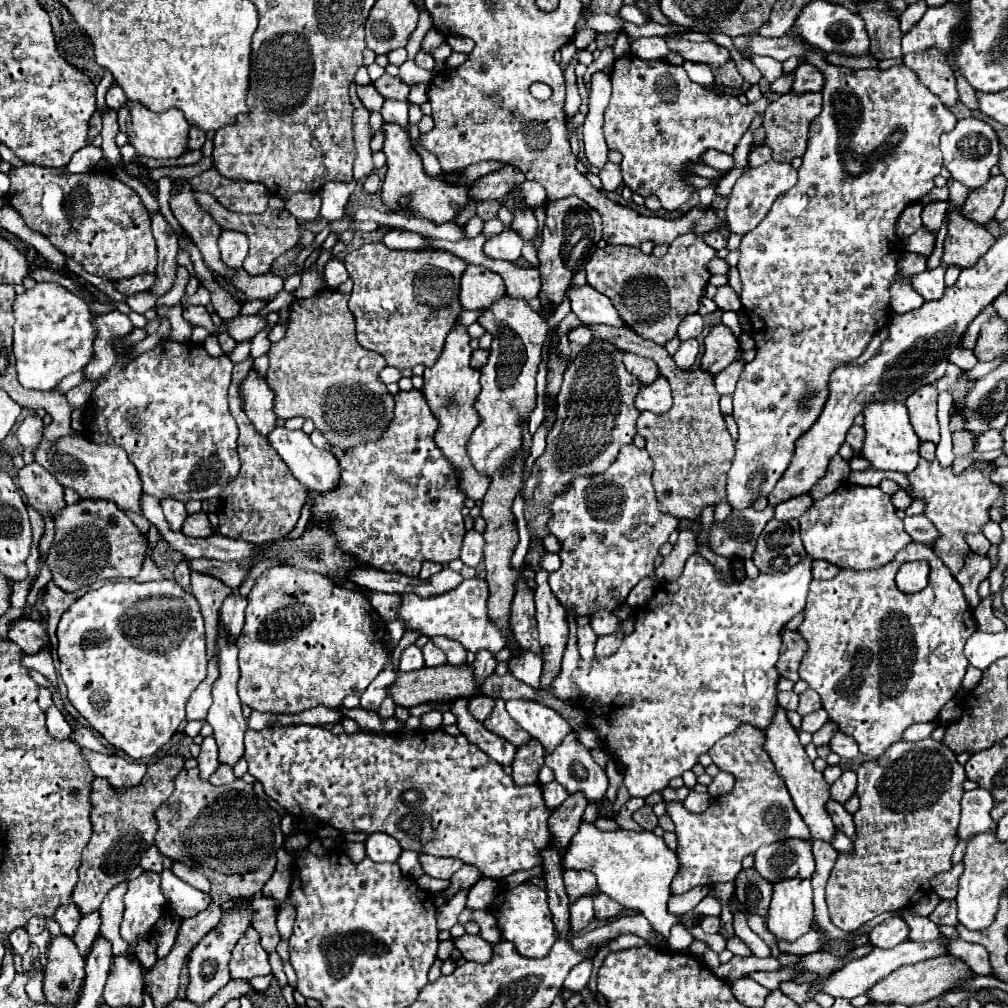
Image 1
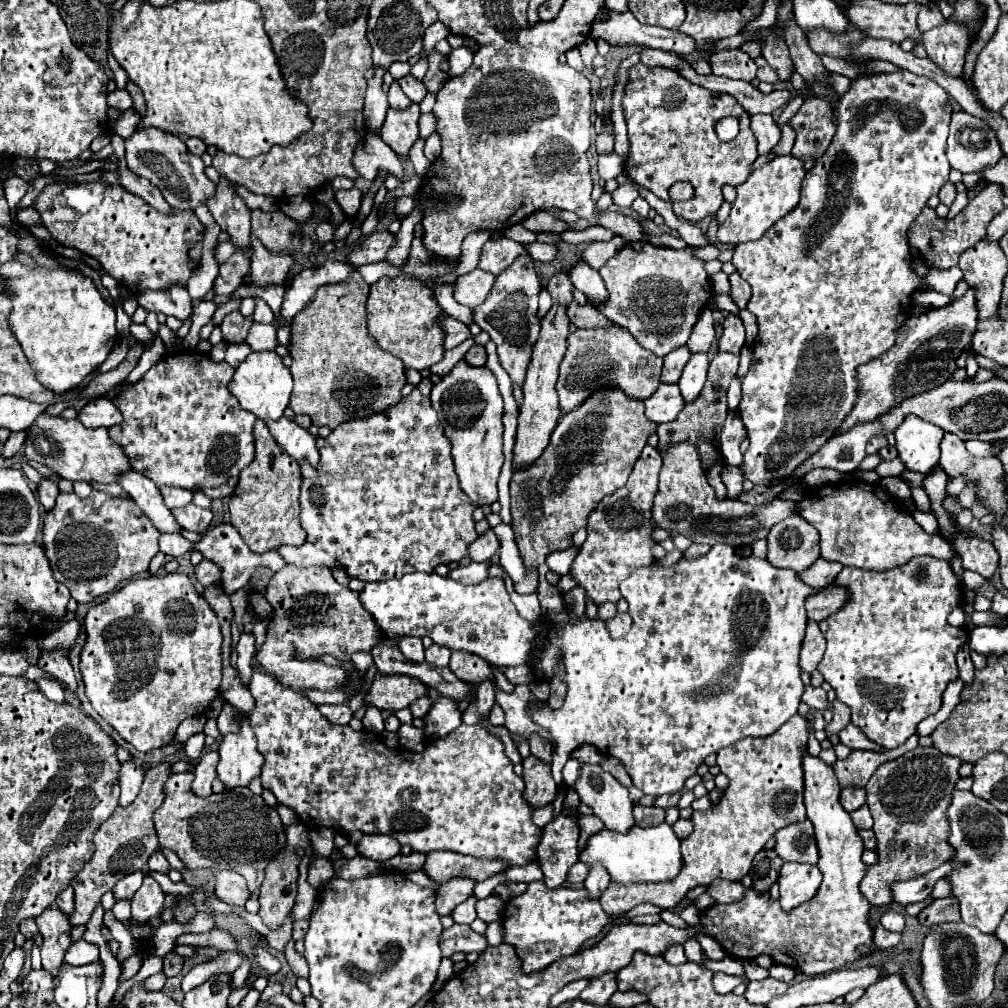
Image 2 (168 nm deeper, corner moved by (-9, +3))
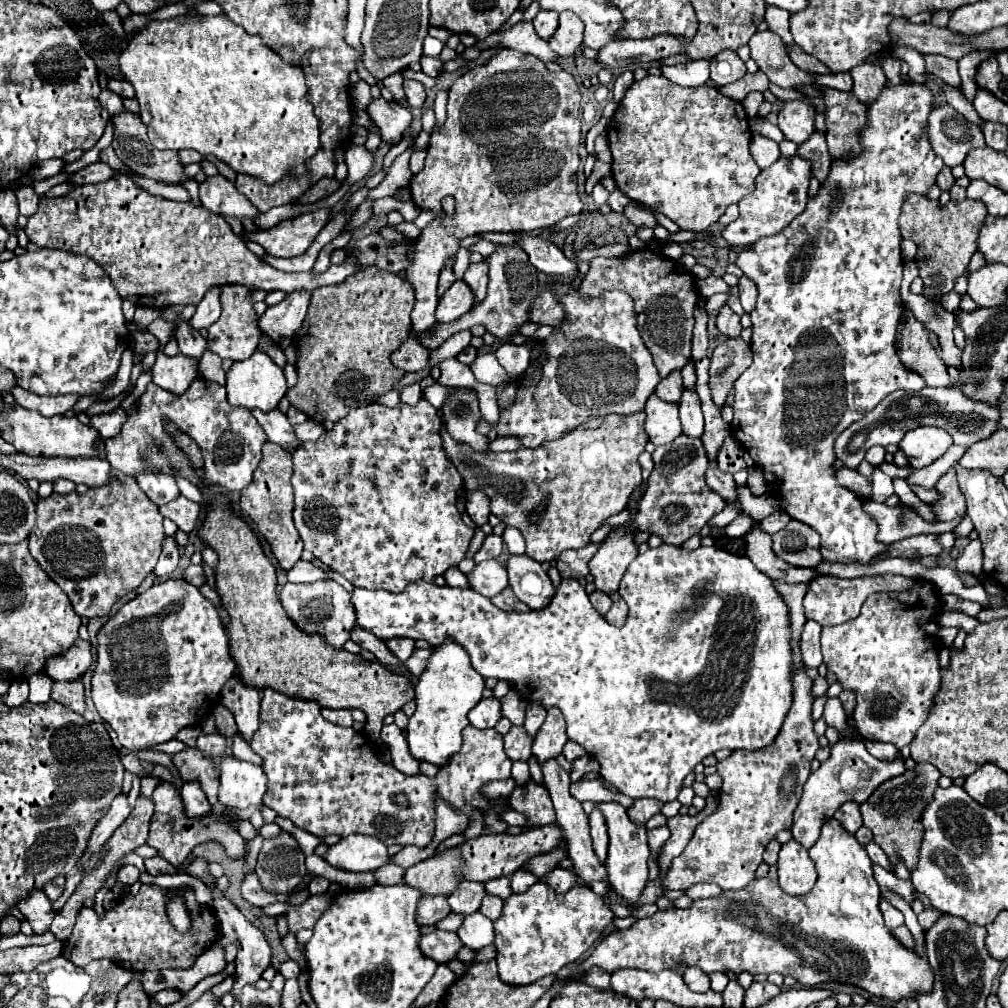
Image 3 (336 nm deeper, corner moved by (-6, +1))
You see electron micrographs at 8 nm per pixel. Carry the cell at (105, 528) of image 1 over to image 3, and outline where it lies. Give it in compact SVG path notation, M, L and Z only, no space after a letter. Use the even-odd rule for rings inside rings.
M121 472L121 482L119 480L113 480L105 486L99 486L99 488L89 488L85 494L77 494L77 492L71 492L71 494L57 494L53 492L51 496L47 498L37 498L37 526L35 530L29 534L29 550L33 554L33 558L39 562L39 566L47 572L47 576L69 596L71 604L73 604L73 610L83 616L83 618L101 618L101 616L107 616L113 608L113 604L123 598L125 594L129 594L131 590L137 590L139 584L145 580L145 576L155 568L157 564L157 558L161 556L161 550L163 550L163 540L165 540L165 532L163 532L163 518L157 510L157 506L153 502L149 502L149 498L145 498L145 492L141 492L141 488L137 486L135 478L133 476L127 476Z

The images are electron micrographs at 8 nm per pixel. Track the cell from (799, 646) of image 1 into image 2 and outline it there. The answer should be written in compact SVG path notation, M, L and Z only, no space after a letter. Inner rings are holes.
M808 620L806 626L806 636L802 640L802 650L800 650L800 668L808 674L812 674L822 660L822 654L826 650L826 640L818 628L816 622Z

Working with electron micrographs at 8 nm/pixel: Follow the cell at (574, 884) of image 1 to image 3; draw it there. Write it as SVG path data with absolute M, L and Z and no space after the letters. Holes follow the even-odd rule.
M557 868L557 870L553 870L551 874L543 876L543 882L549 884L549 886L555 890L555 894L565 894L571 886L577 884L577 876L575 876L573 872L569 872L569 870Z

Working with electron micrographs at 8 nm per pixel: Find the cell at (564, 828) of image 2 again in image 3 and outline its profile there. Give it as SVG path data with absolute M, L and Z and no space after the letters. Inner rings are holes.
M555 850L553 854L541 854L541 856L537 856L537 858L531 858L523 870L527 870L527 872L535 874L537 878L541 878L541 876L549 874L551 870L555 870L557 864L559 864L565 856L567 856L565 850Z

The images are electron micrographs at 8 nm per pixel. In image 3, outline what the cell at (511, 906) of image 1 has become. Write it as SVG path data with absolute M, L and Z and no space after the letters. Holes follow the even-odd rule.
M537 882L527 892L509 896L503 914L495 920L499 978L509 986L525 986L543 976L557 974L563 966L587 952L611 920L613 912L601 896L581 884L575 884L565 894L553 894L549 886Z

